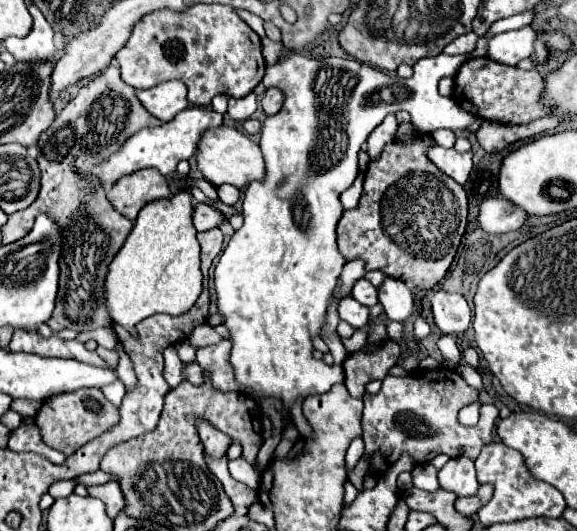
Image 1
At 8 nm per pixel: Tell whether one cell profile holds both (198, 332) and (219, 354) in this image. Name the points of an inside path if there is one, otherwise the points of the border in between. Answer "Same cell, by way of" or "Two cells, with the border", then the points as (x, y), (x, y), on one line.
Two cells, with the border (197, 349), (203, 348), (203, 346), (213, 346), (213, 344), (219, 344), (219, 342), (222, 339)

